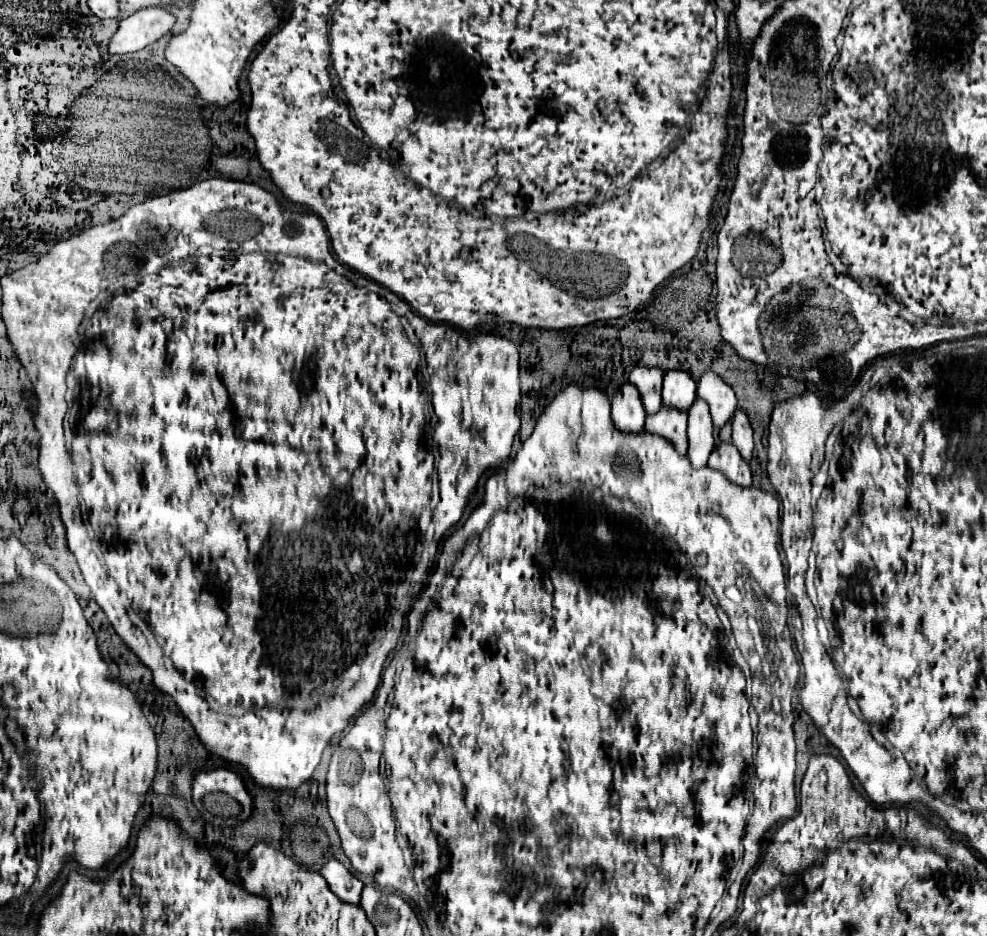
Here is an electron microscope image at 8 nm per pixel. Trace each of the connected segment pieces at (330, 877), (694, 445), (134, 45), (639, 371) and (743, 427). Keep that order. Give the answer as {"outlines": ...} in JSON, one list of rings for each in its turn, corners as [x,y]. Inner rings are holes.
{"outlines":[[[[331,859],[329,863],[323,865],[321,875],[325,877],[325,881],[329,883],[331,891],[345,903],[357,905],[361,901],[361,891],[363,891],[363,883],[339,861]]],[[[697,399],[689,409],[689,451],[687,457],[691,459],[691,465],[695,469],[705,467],[709,453],[715,449],[713,439],[713,421],[709,419],[709,407]]],[[[161,5],[139,9],[137,13],[121,21],[119,31],[109,43],[109,53],[127,55],[141,51],[143,47],[159,41],[165,33],[169,33],[175,21],[175,15]]],[[[635,367],[629,375],[629,381],[639,389],[645,411],[657,413],[663,403],[661,403],[661,379],[665,371],[659,367]]],[[[739,409],[735,413],[735,417],[733,417],[733,443],[741,451],[741,455],[747,461],[751,461],[753,449],[755,449],[753,427],[751,427],[751,421],[749,421],[749,417],[747,417],[747,413],[743,409]]]]}

